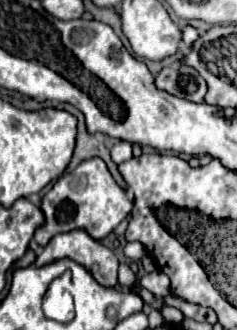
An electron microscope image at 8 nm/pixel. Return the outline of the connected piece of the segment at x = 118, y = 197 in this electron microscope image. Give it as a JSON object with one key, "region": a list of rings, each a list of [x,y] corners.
{"region":[[[90,158],[80,162],[70,174],[60,176],[54,186],[42,198],[42,212],[46,222],[34,234],[38,246],[46,246],[52,236],[70,232],[70,230],[86,230],[94,240],[106,238],[132,210],[132,202],[126,192],[114,182],[106,164],[100,158]]]}

